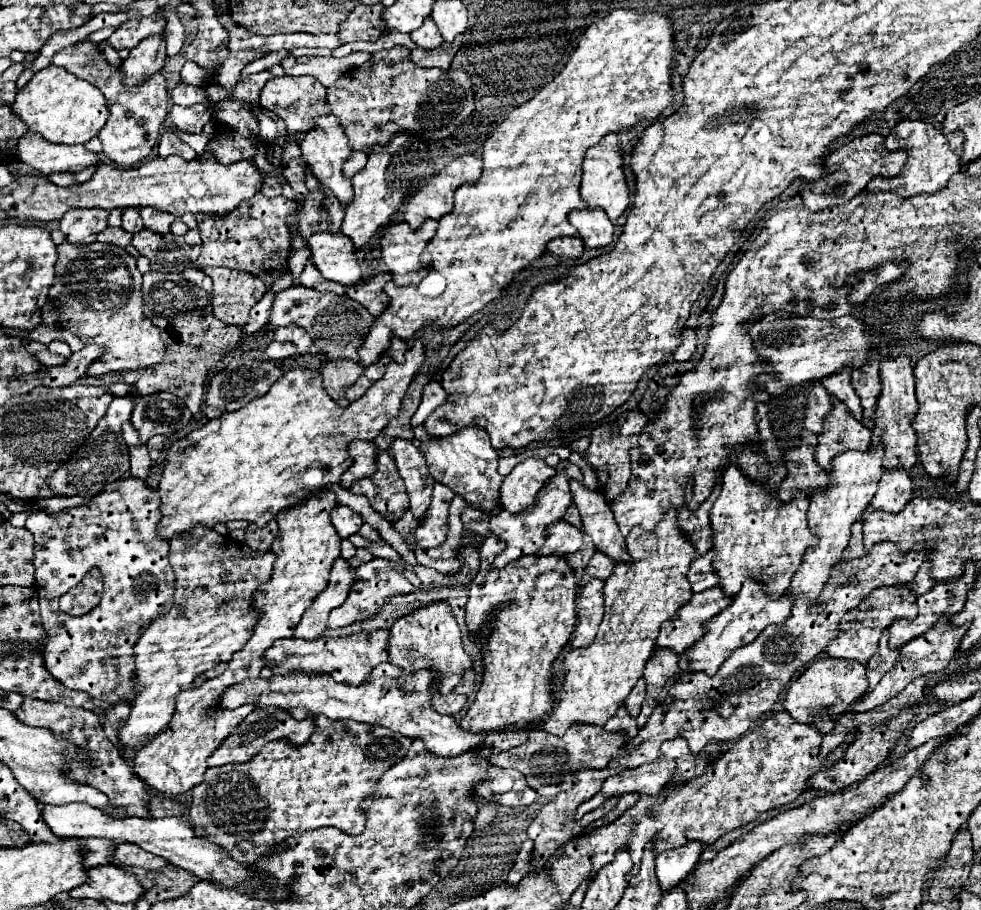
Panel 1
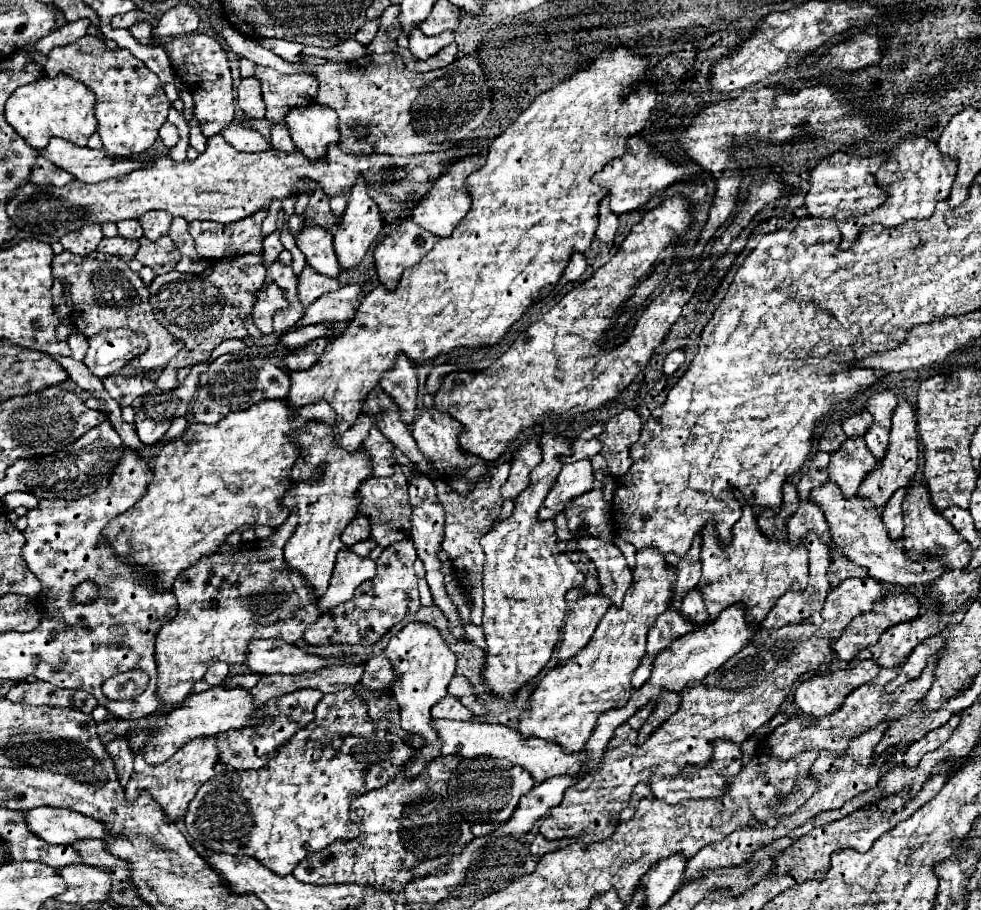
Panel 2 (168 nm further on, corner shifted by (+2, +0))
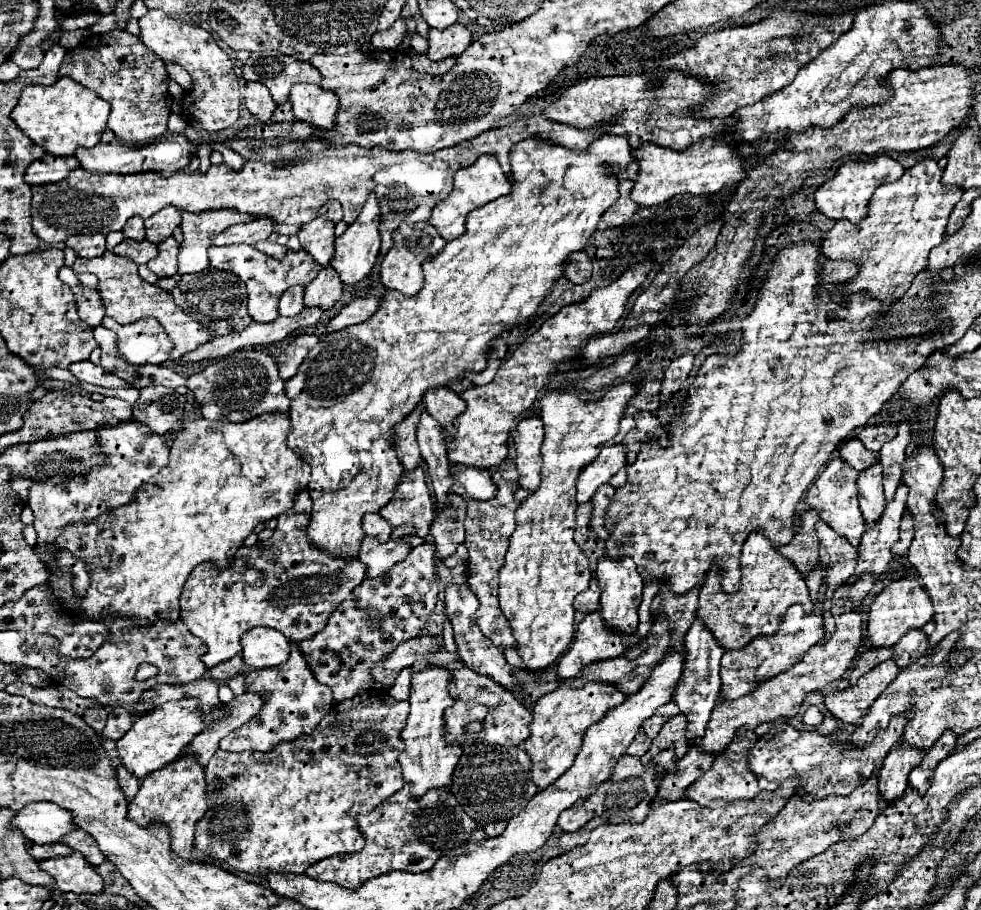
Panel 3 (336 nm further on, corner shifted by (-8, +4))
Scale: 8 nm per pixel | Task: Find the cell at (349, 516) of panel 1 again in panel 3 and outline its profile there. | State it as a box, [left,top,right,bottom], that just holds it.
[363,514,393,542]

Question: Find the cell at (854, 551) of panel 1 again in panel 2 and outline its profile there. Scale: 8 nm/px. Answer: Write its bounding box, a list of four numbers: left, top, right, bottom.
[831,556,867,586]

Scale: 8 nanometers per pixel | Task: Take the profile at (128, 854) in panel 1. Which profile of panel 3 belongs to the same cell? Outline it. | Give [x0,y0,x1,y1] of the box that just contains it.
[61,830,105,866]

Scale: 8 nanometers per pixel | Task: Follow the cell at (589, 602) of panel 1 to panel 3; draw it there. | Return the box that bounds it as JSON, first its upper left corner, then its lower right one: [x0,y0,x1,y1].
[557,612,625,680]

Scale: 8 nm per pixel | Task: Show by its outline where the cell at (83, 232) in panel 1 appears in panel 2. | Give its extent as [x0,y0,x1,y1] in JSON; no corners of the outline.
[59,224,103,256]

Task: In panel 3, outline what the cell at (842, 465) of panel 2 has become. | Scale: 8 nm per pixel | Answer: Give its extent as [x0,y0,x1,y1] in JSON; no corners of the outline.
[859,464,885,528]

